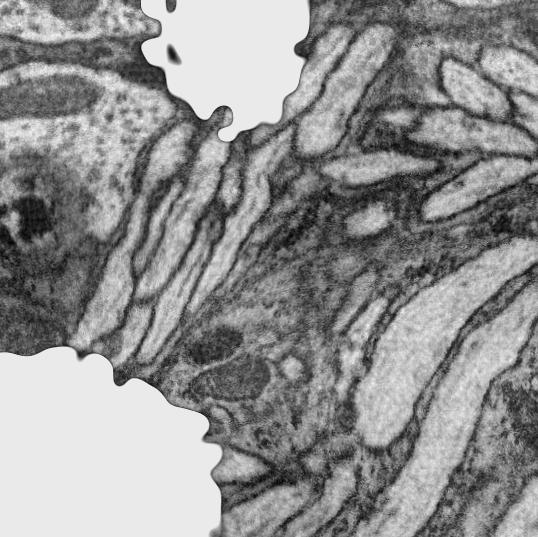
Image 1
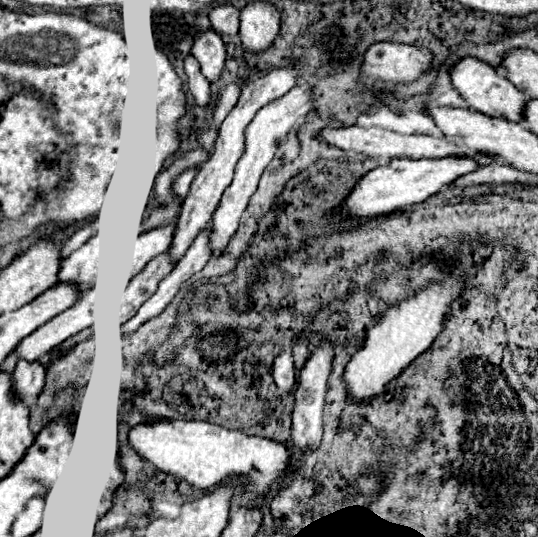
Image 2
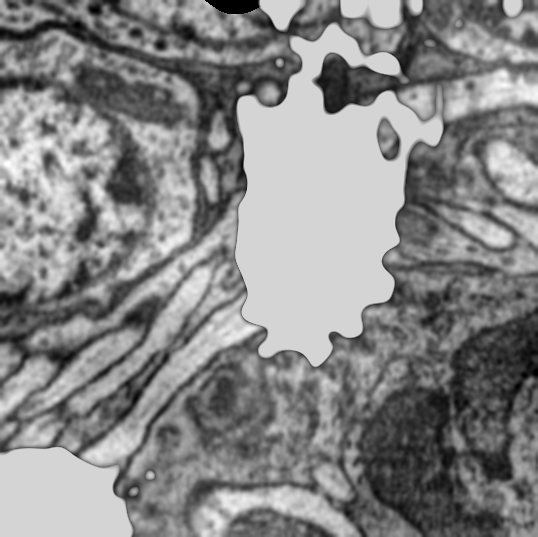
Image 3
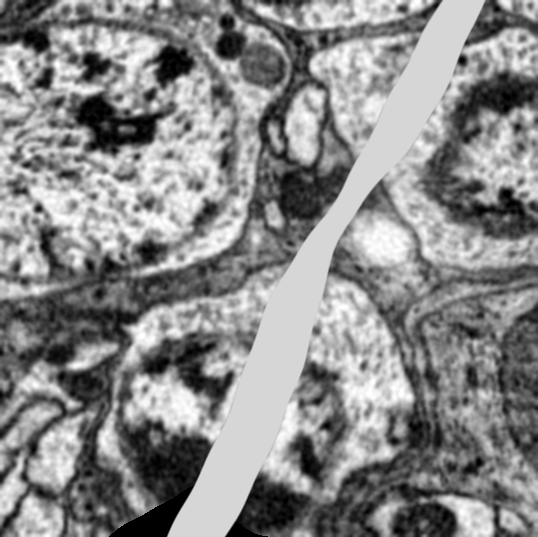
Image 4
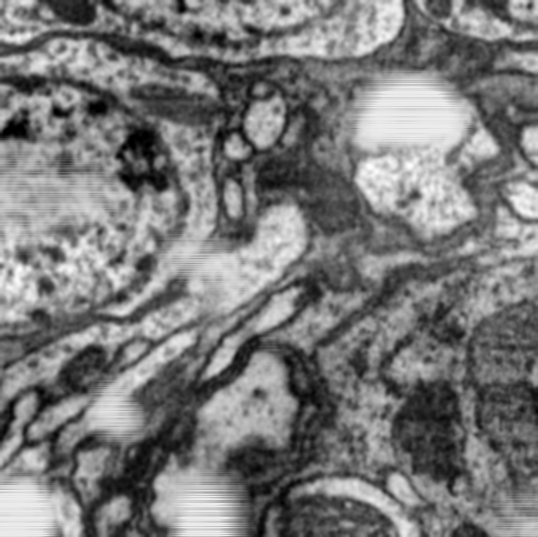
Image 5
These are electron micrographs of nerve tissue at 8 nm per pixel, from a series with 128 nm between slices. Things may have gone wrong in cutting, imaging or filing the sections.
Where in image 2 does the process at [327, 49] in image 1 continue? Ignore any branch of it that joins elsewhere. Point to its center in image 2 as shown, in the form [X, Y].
[206, 194]

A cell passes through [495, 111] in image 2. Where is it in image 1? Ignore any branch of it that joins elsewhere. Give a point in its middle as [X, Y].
[468, 88]

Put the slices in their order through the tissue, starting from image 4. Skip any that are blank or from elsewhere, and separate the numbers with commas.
4, 5, 3, 2, 1

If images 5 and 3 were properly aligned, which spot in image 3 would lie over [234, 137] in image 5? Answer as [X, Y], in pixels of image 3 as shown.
[224, 146]

